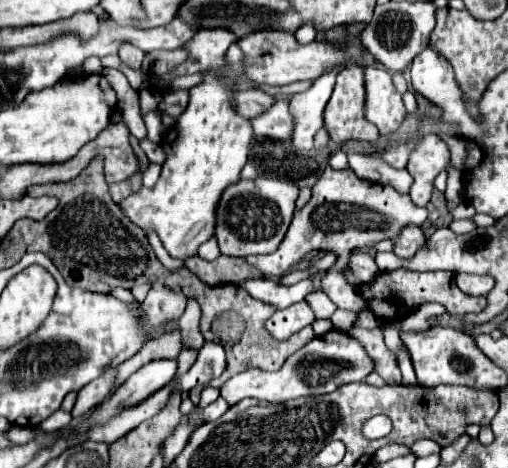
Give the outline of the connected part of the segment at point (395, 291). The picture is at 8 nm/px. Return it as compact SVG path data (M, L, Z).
M395 269L391 273L381 273L373 281L365 283L359 287L363 291L363 299L369 303L369 307L375 311L377 317L385 321L399 321L403 319L409 311L415 307L427 303L427 301L437 301L447 307L449 313L455 315L467 315L467 313L481 313L487 307L485 297L469 297L455 285L455 275L445 273L445 271L425 271L425 273L415 273L407 269Z

